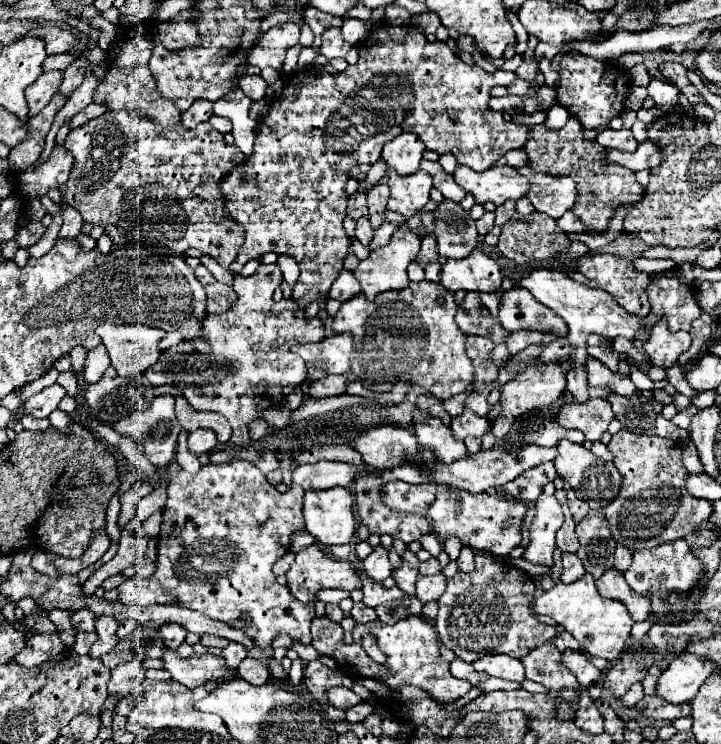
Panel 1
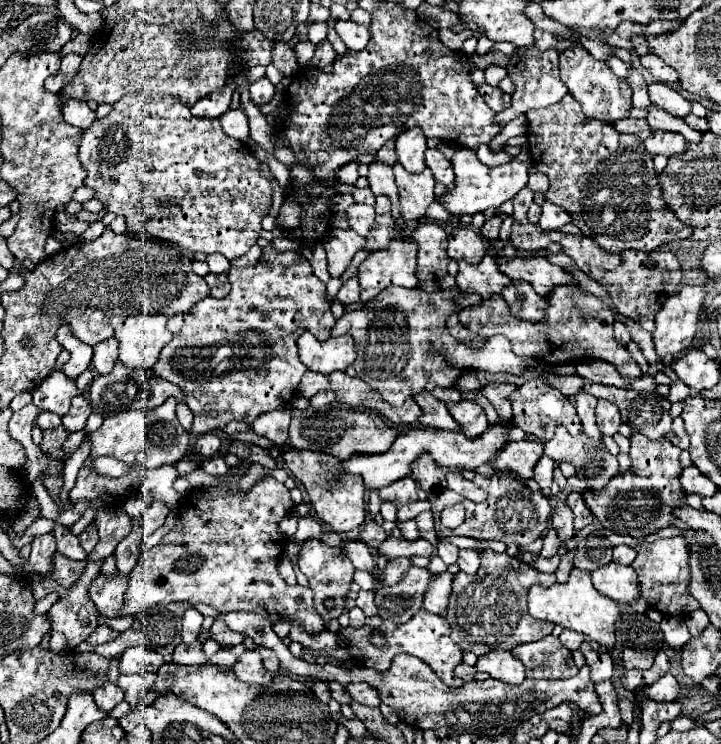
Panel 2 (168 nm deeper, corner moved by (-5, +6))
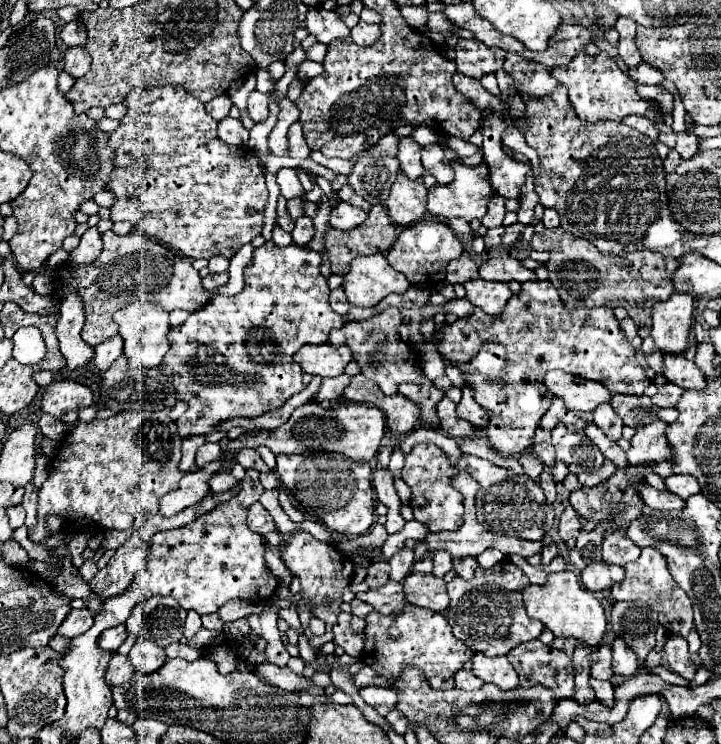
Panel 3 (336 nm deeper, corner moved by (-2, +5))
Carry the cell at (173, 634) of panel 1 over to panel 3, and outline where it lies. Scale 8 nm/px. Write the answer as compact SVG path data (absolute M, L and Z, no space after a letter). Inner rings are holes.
M188 611L188 617L186 617L186 623L184 623L184 635L186 639L190 639L198 629L202 627L202 621L200 621L200 615L196 611Z

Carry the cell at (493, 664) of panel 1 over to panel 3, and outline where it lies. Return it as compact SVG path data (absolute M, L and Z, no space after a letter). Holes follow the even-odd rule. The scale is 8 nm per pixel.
M476 653L472 657L472 671L484 683L492 683L502 691L518 687L518 673L506 657L486 657L482 653Z

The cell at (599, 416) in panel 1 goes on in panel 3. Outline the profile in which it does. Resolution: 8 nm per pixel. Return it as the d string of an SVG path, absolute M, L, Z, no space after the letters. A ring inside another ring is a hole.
M602 403L596 411L594 411L594 423L604 431L604 435L610 441L618 441L622 437L622 419L616 415L616 411L608 405Z

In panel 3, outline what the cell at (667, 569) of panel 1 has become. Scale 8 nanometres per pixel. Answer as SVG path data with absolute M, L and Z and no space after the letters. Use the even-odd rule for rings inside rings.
M644 547L638 561L628 563L624 569L626 569L626 577L622 583L618 583L610 589L610 599L612 601L628 601L628 599L630 601L642 601L642 603L650 605L654 611L658 611L658 619L668 633L678 633L682 637L688 637L688 633L694 629L692 601L686 595L686 591L682 591L676 585L676 581L672 579L662 553L658 549Z

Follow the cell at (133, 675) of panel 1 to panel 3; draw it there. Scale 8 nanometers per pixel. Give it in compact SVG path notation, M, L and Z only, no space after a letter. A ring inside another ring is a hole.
M138 639L130 651L130 661L140 673L154 673L158 667L164 665L166 653L154 641Z

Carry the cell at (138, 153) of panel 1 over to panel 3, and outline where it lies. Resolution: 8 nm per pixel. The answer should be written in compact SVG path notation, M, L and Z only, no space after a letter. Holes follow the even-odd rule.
M164 85L164 87L144 87L144 89L136 89L136 91L132 91L132 93L126 97L126 103L128 103L128 113L126 113L126 117L120 121L120 123L122 123L120 129L114 131L114 133L110 133L110 147L112 147L114 153L116 153L114 163L116 163L116 167L118 167L118 169L114 169L114 173L112 173L112 177L110 177L110 185L108 185L108 189L116 195L116 203L114 203L114 207L110 209L112 221L130 221L130 223L132 223L134 227L138 227L144 235L156 237L160 243L164 243L164 245L168 245L168 247L180 251L180 253L186 255L188 259L210 259L210 257L214 257L214 255L222 255L222 257L230 259L242 245L250 243L256 235L262 233L262 219L264 219L264 215L262 215L264 211L262 211L262 209L264 209L264 205L266 205L266 201L268 201L268 189L266 189L266 183L264 183L264 173L262 173L262 167L260 167L260 159L258 159L258 155L256 155L250 147L230 147L230 145L226 145L226 143L222 143L222 141L218 139L218 135L216 135L218 123L206 113L202 101L198 101L196 97L192 97L192 95L190 95L184 87L180 87L180 85ZM132 155L134 155L134 157L140 155L140 157L144 157L144 159L150 159L150 169L146 169L144 173L140 173L140 171L138 171L138 165L142 165L142 163L134 161Z

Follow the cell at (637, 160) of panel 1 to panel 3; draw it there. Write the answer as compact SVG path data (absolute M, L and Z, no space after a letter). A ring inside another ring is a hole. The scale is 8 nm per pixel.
M662 123L662 143L666 143L670 149L676 149L682 159L692 159L700 151L700 137L692 133L676 133L666 123Z

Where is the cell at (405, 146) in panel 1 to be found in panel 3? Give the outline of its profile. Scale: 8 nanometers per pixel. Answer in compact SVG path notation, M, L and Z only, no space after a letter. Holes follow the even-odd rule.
M402 137L398 145L398 159L400 167L406 173L406 177L420 177L422 175L422 161L420 161L420 151L422 147L412 139L412 137Z

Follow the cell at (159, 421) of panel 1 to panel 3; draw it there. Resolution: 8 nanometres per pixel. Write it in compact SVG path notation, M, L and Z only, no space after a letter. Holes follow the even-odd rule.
M162 409L156 413L148 411L124 411L110 419L94 419L92 423L78 421L72 431L64 435L64 439L58 445L56 461L52 457L52 471L48 479L42 483L38 493L38 517L34 527L30 529L30 539L34 543L46 543L52 533L46 527L48 515L58 515L64 519L66 529L70 533L82 531L76 527L80 519L88 521L88 525L96 525L96 529L108 531L108 529L130 529L132 519L136 513L154 515L158 513L160 499L178 489L180 477L184 477L184 471L178 469L180 463L180 445L182 439L178 435L176 423L168 417L170 409Z

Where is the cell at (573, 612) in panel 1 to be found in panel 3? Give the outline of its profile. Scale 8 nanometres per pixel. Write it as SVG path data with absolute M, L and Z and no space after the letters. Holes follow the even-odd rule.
M560 571L548 575L546 585L542 587L540 585L524 587L522 597L528 617L542 621L554 633L554 637L574 637L590 647L596 647L602 641L606 631L604 607L590 591L586 591L578 583L578 577L572 571Z

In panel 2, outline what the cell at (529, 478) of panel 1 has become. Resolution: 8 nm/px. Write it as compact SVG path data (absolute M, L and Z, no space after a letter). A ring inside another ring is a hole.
M543 456L543 458L537 462L537 466L533 468L533 472L535 472L533 480L541 486L541 492L543 492L543 494L549 494L549 486L551 486L551 482L553 482L553 470L555 470L555 462L549 460L549 456Z

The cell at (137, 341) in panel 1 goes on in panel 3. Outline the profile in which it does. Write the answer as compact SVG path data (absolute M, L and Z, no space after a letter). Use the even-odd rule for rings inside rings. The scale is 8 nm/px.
M136 299L134 303L118 309L114 313L114 321L120 327L120 335L124 339L124 355L130 359L130 367L158 367L162 363L164 355L170 349L168 311L146 299Z

